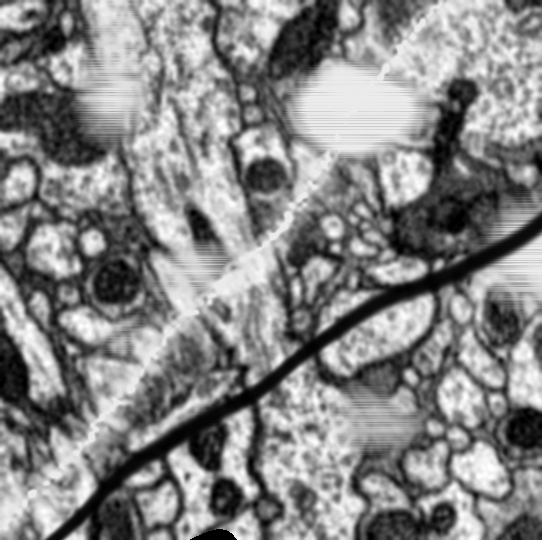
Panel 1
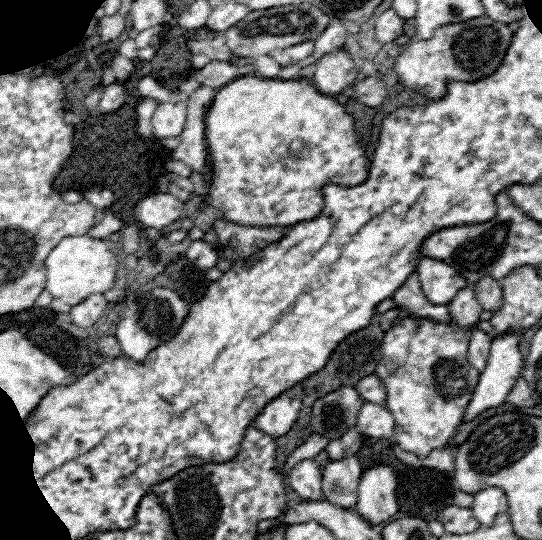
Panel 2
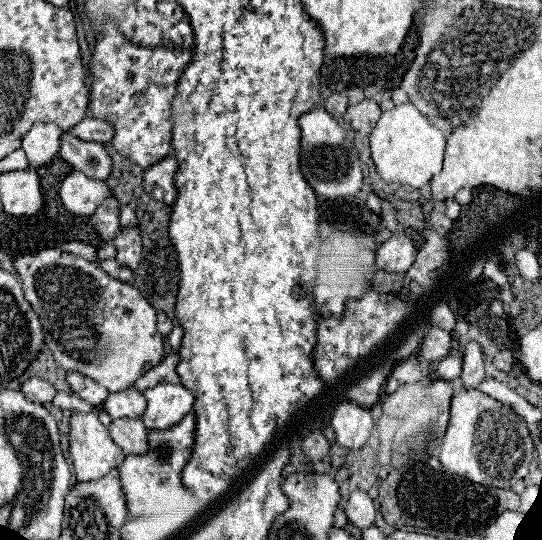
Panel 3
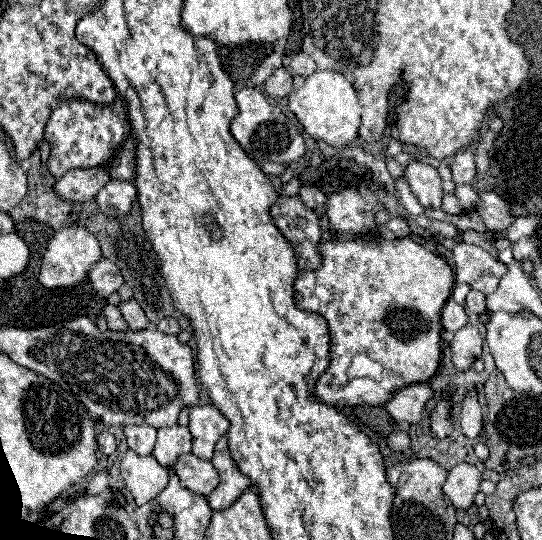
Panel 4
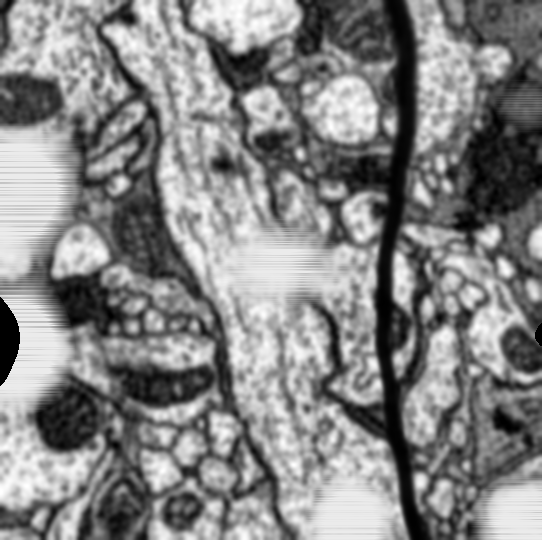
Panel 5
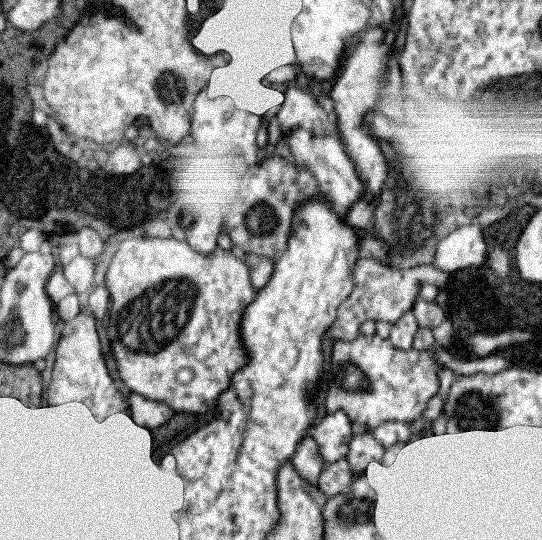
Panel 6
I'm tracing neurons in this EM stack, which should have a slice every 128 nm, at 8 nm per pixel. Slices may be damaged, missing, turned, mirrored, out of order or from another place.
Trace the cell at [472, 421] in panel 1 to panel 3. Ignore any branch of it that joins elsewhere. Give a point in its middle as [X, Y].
[351, 425]

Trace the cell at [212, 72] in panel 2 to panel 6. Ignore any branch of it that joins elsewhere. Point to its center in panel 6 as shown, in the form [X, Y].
[67, 309]

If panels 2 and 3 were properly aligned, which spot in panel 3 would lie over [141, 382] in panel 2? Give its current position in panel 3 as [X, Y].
[282, 108]

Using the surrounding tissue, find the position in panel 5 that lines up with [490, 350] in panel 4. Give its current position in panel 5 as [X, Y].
[469, 352]

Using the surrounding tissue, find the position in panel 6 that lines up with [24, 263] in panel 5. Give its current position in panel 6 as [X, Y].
[523, 264]

